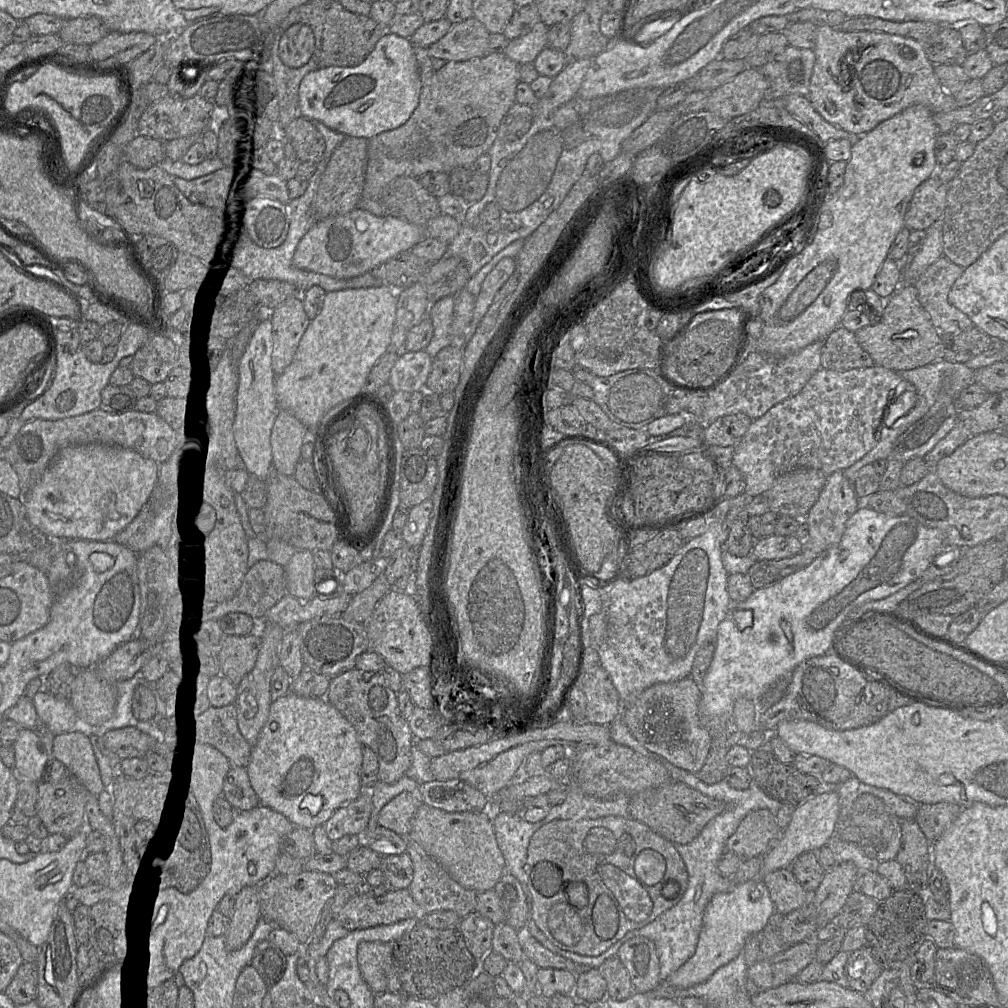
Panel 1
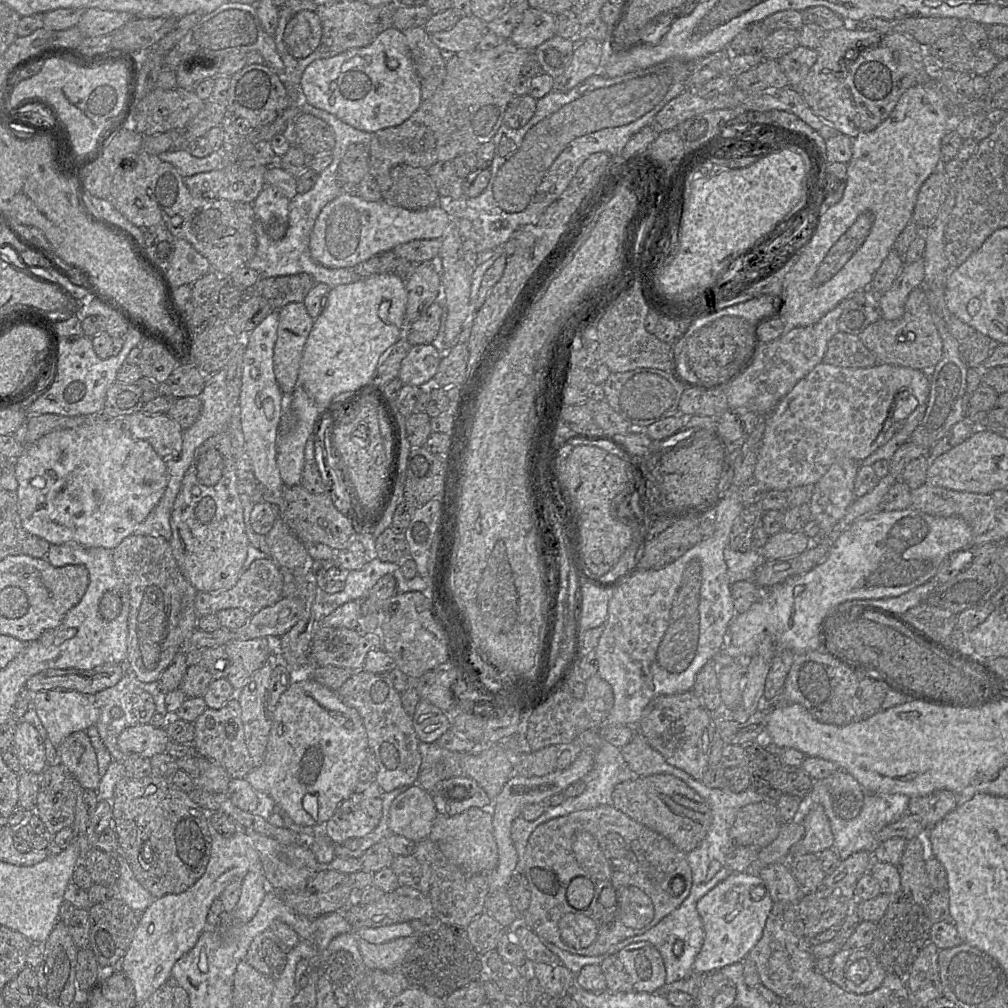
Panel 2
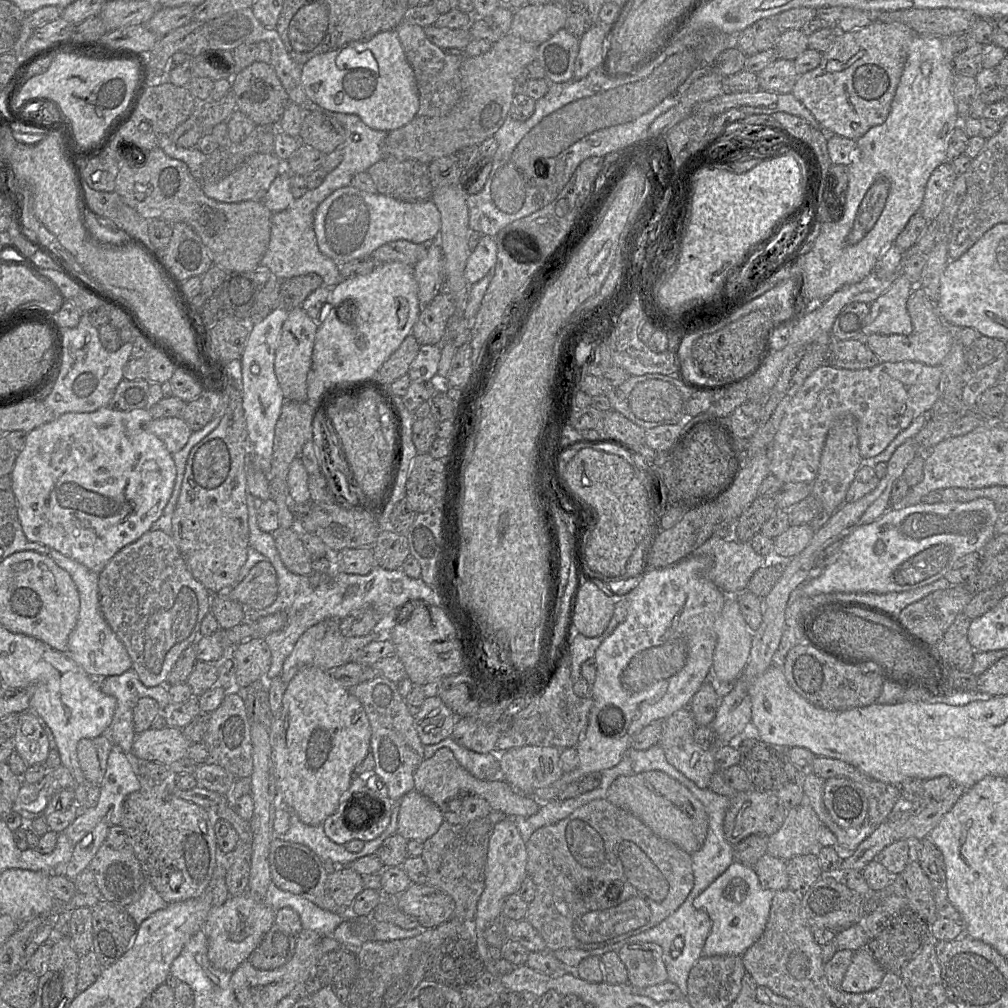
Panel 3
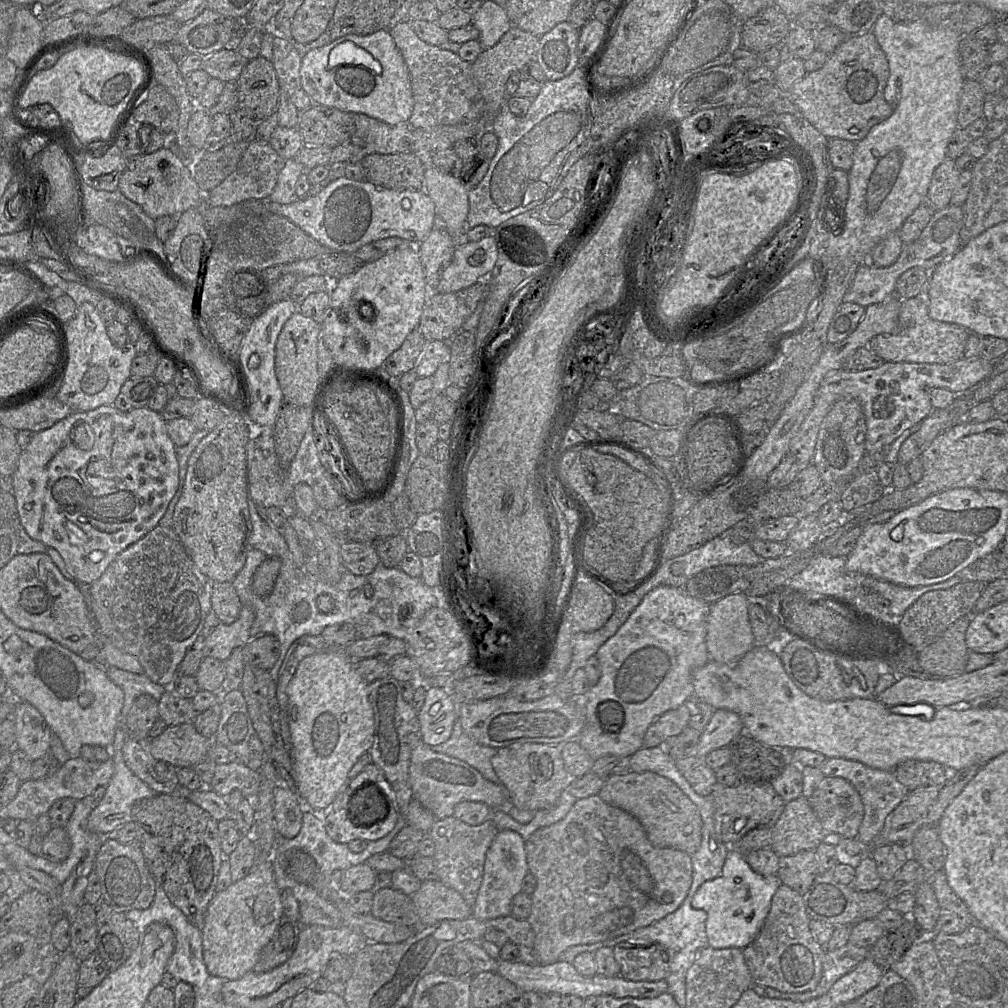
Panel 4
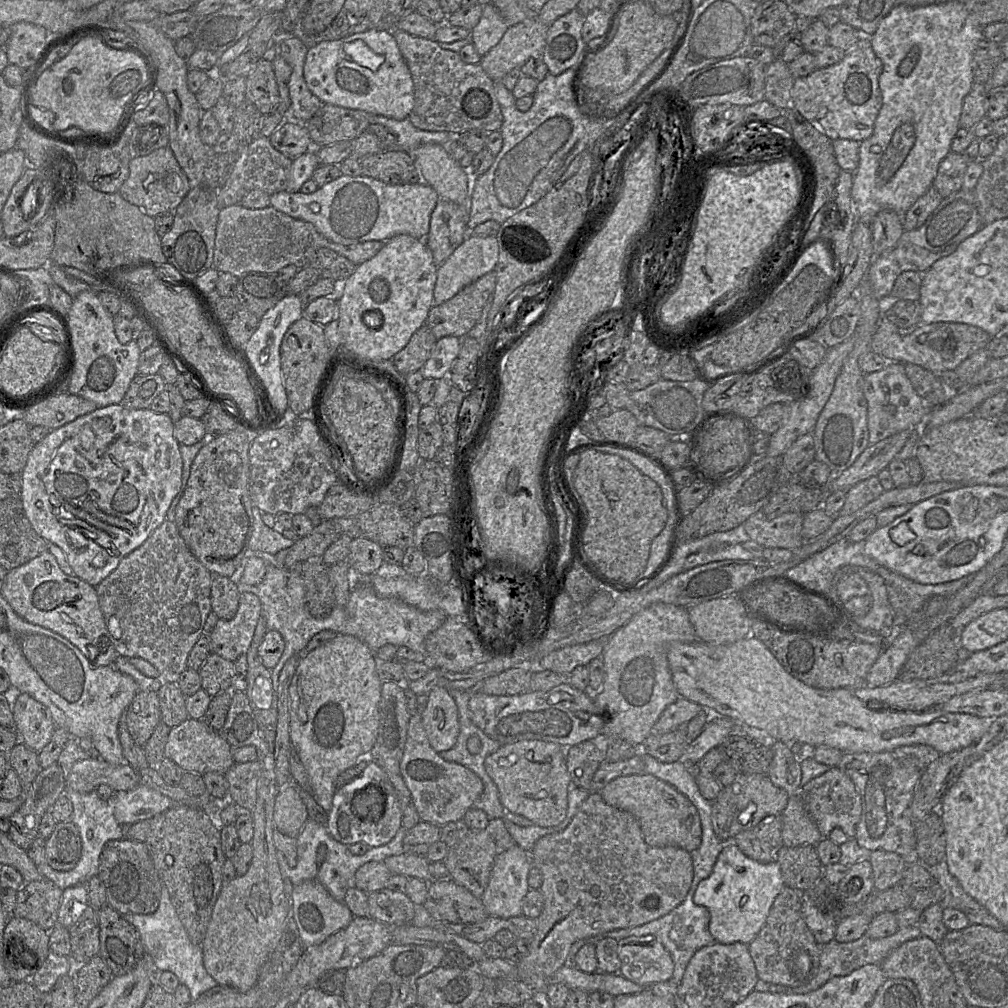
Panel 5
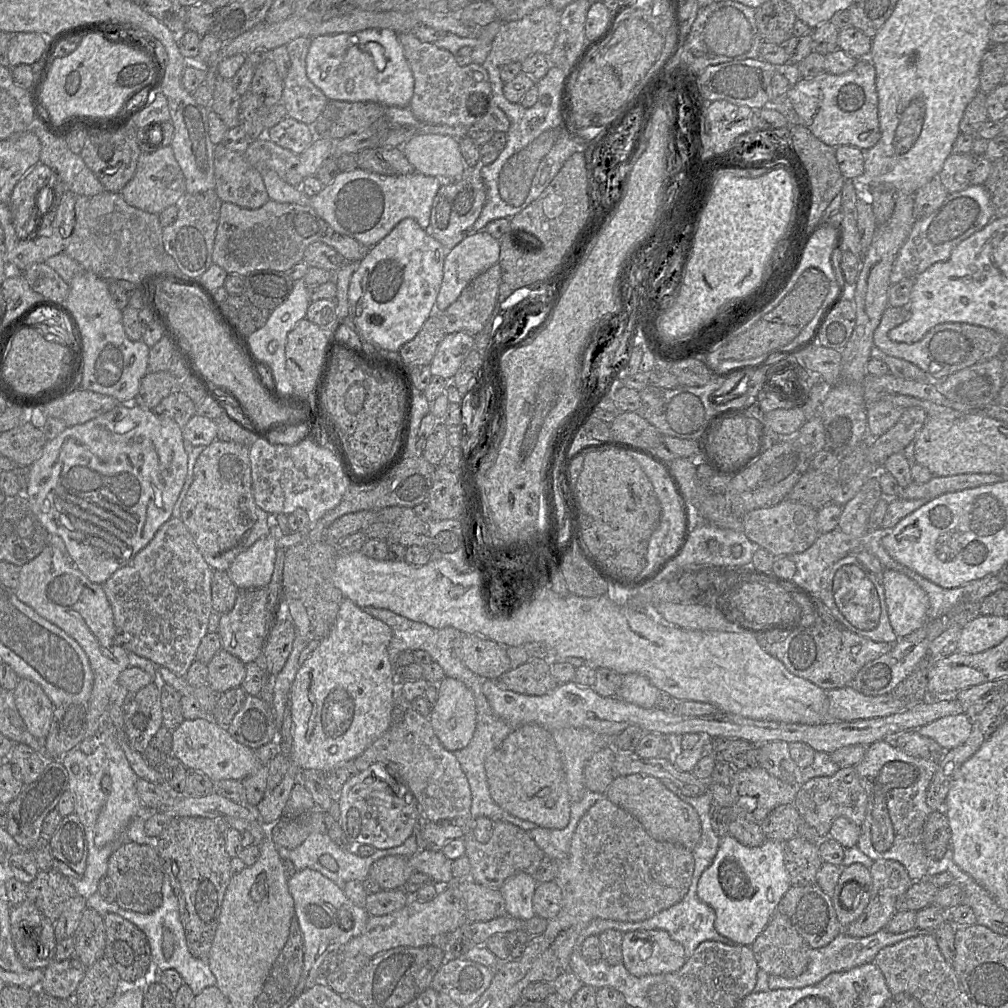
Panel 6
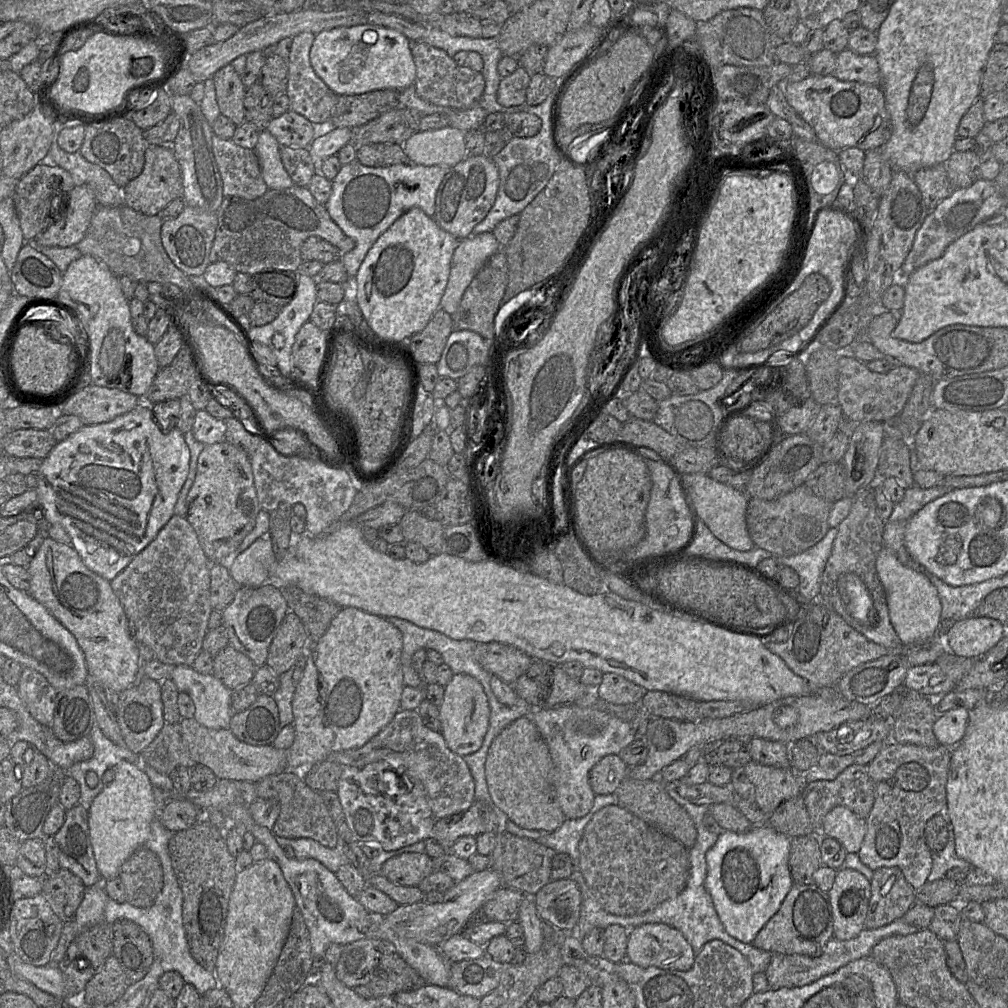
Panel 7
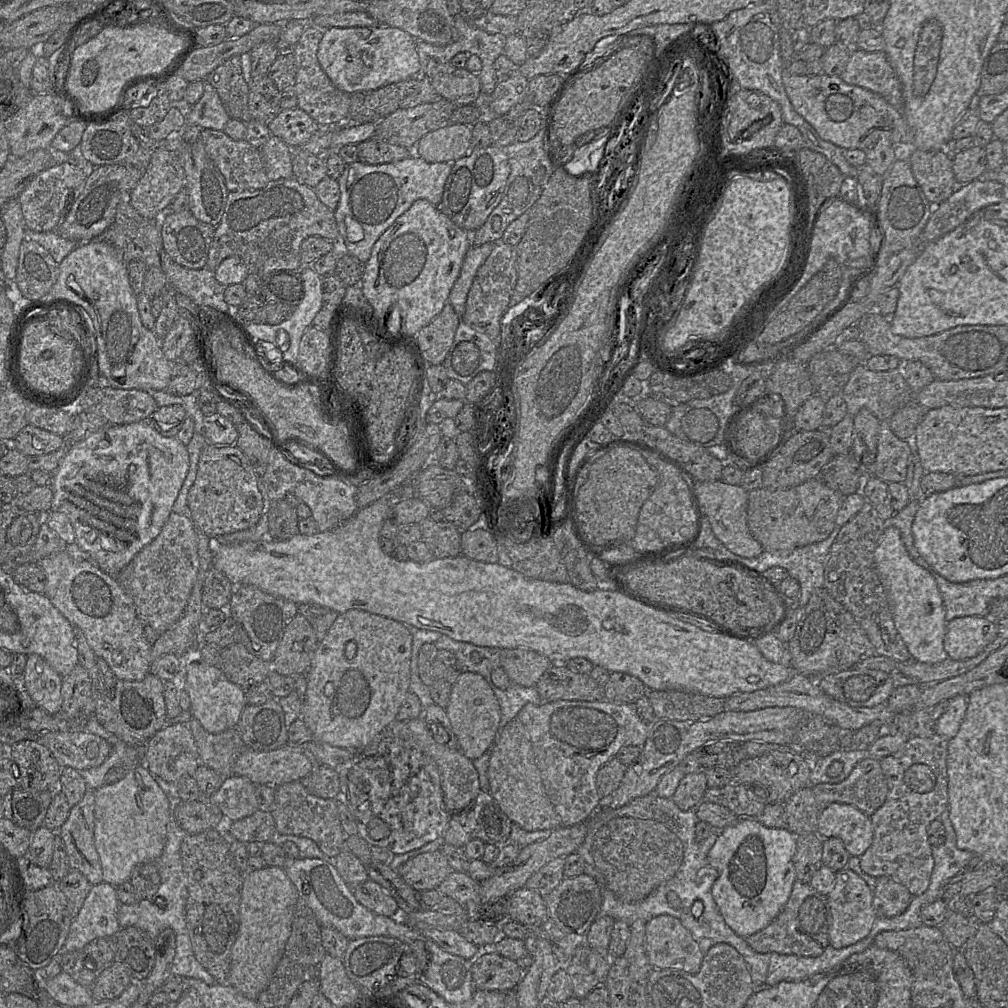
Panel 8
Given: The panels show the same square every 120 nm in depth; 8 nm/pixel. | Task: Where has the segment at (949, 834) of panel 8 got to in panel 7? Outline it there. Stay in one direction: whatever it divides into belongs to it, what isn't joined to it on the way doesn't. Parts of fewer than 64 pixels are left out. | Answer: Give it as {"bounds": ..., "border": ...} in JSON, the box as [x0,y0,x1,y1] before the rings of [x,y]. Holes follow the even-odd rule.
{"bounds":[928,811,981,882],"border":[[[946,811],[940,813],[944,816],[947,825],[950,828],[950,840],[941,851],[931,851],[932,854],[932,869],[928,876],[928,881],[932,882],[945,877],[946,873],[953,868],[960,868],[964,871],[972,873],[972,878],[980,877],[981,875],[976,870],[973,870],[972,865],[957,856],[955,851],[955,839],[953,826]]]}

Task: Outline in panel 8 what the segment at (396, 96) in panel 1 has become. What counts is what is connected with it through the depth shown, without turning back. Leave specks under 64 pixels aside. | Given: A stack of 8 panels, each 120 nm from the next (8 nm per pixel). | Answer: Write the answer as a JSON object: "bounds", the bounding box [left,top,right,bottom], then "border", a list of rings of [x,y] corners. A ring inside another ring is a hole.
{"bounds":[317,26,421,94],"border":[[[392,26],[326,28],[319,43],[317,58],[331,82],[348,94],[375,90],[421,75],[415,38]]]}

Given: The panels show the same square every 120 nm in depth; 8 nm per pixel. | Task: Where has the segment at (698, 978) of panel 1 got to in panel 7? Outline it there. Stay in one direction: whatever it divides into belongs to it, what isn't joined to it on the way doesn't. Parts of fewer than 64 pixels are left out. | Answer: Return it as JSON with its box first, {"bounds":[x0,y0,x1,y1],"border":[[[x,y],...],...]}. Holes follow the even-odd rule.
{"bounds":[705,825,794,944],"border":[[[754,825],[746,833],[724,830],[716,843],[706,853],[707,875],[705,888],[729,935],[752,944],[762,927],[779,910],[794,881],[789,868],[791,838],[779,833],[769,825]]]}

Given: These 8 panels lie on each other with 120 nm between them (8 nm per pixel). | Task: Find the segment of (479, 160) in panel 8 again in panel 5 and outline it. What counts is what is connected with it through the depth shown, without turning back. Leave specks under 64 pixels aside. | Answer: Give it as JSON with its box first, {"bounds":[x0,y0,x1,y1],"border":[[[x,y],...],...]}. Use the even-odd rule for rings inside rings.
{"bounds":[424,199,471,265],"border":[[[440,199],[432,212],[430,229],[424,239],[436,265],[441,265],[471,235],[469,206]]]}

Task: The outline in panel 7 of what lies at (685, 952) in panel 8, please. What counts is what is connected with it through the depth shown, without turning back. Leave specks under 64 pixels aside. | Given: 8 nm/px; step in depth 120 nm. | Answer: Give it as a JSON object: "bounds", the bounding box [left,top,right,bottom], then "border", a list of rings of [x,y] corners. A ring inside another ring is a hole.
{"bounds":[626,923,694,971],"border":[[[646,923],[629,929],[626,960],[640,967],[687,971],[694,964],[691,945],[676,928]]]}

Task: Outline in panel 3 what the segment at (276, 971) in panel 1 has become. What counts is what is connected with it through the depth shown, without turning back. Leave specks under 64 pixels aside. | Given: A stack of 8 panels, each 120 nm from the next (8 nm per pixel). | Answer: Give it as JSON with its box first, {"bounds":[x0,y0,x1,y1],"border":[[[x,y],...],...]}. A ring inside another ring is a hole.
{"bounds":[247,923,296,970],"border":[[[274,923],[247,960],[258,970],[276,969],[292,958],[296,938],[289,927]]]}

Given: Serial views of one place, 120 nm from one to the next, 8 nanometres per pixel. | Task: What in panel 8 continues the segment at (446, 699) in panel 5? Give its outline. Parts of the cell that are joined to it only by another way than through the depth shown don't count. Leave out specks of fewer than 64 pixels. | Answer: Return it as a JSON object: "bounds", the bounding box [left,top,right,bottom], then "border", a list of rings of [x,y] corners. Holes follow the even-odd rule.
{"bounds":[445,672,501,760],"border":[[[462,672],[452,684],[450,700],[445,709],[457,737],[458,748],[467,758],[474,760],[494,745],[500,725],[501,707],[490,684],[481,674]]]}

